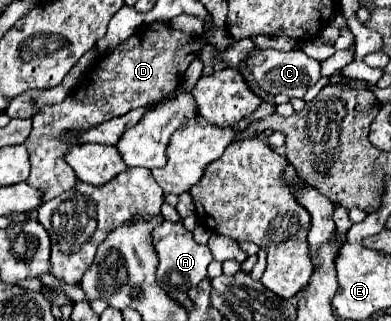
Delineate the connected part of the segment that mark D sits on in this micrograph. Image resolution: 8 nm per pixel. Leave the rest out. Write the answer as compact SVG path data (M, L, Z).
M155 22L155 26L151 24L141 26L115 50L97 58L91 64L91 68L83 74L77 88L61 104L45 106L37 116L33 116L33 130L25 140L31 160L31 176L27 182L33 184L35 188L45 188L43 200L67 192L69 188L73 188L73 184L77 184L77 178L63 160L65 148L71 146L61 138L67 130L85 130L115 116L123 116L129 110L163 100L171 90L175 90L181 84L179 76L187 70L187 66L195 58L203 60L205 64L203 72L209 74L215 58L223 58L227 66L239 66L239 62L245 60L245 52L251 50L253 42L249 38L243 38L235 42L229 50L225 50L225 54L215 54L213 48L201 44L199 40L191 38L185 32L171 28L169 22Z

